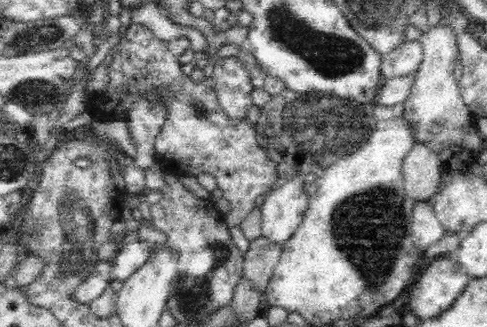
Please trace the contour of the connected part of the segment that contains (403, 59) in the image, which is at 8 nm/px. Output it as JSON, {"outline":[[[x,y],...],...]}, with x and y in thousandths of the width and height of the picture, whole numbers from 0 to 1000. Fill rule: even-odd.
{"outline":[[[867,122],[834,125],[797,168],[782,171],[776,242],[793,248],[809,239],[846,235],[869,183]]]}

